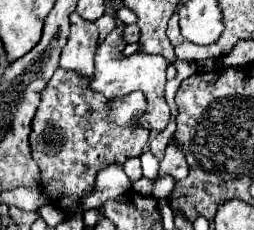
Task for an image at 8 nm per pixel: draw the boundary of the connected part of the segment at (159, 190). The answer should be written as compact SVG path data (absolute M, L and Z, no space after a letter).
M161 175L160 178L154 184L154 190L152 190L152 196L156 200L166 200L172 196L172 190L176 186L176 180L169 175Z

